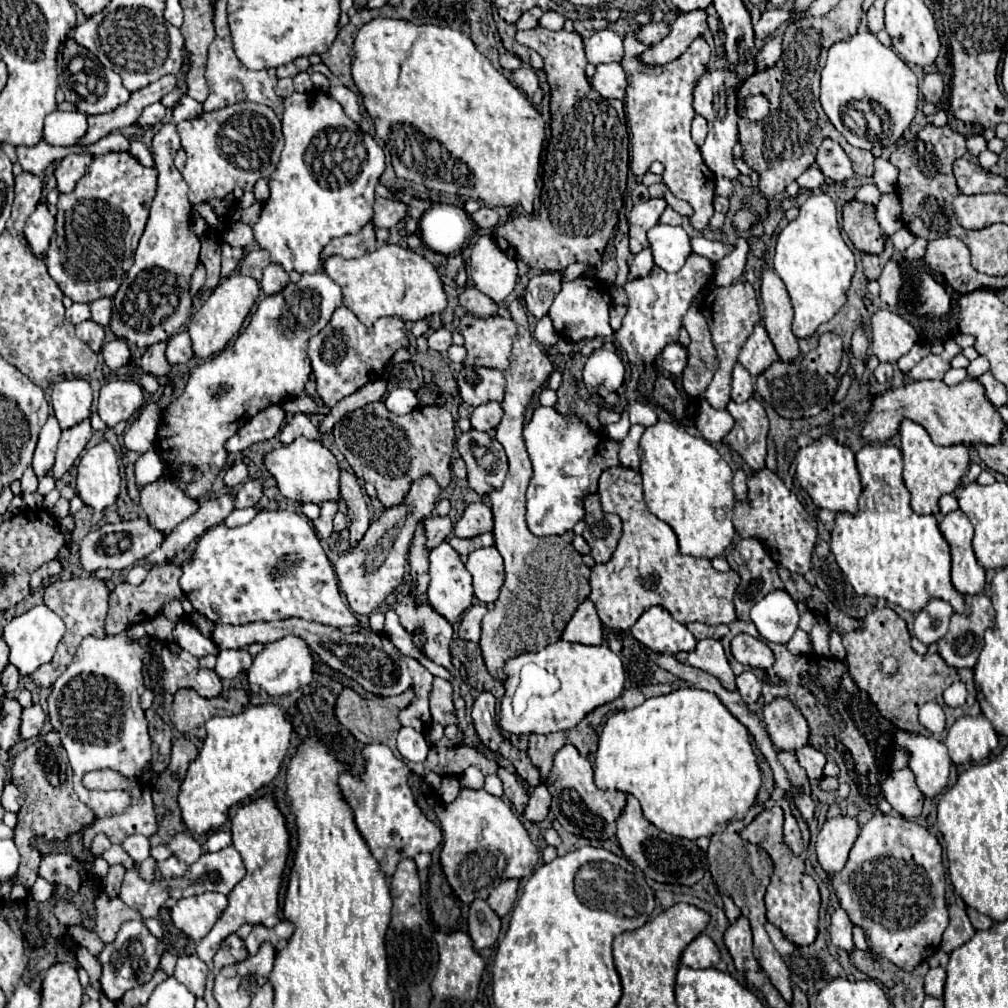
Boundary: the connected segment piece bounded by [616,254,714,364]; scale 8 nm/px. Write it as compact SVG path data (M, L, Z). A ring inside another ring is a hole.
M690 254L686 264L676 274L668 274L666 270L658 270L658 266L654 266L648 276L626 282L628 312L622 320L622 328L616 332L616 340L632 364L650 364L668 344L678 342L684 314L692 306L694 298L702 292L702 288L712 280L712 276L712 262L698 254Z

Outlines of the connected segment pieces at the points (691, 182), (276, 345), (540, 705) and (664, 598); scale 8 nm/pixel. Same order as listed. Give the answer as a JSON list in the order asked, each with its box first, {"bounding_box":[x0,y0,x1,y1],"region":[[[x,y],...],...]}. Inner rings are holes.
[{"bounding_box":[622,34,720,240],"region":[[[626,34],[624,38],[624,58],[622,58],[622,68],[626,70],[626,76],[628,76],[628,90],[626,90],[626,98],[624,98],[624,104],[626,104],[626,114],[628,114],[628,126],[630,126],[630,146],[632,146],[632,152],[630,152],[630,170],[636,174],[636,176],[642,176],[648,172],[648,166],[654,162],[654,160],[660,160],[664,164],[664,184],[672,190],[672,194],[676,198],[682,198],[686,200],[692,208],[694,208],[694,214],[690,216],[690,222],[696,224],[698,230],[702,230],[704,238],[708,240],[718,240],[720,238],[720,230],[708,230],[708,220],[710,216],[714,214],[714,208],[712,208],[712,198],[714,198],[714,174],[708,170],[708,166],[704,164],[702,156],[700,156],[700,148],[694,144],[694,140],[690,138],[690,122],[692,118],[696,116],[694,108],[692,108],[692,88],[694,88],[694,82],[704,74],[706,70],[706,64],[708,64],[708,58],[710,58],[710,48],[706,42],[694,42],[680,58],[676,58],[674,62],[668,62],[664,66],[646,66],[642,60],[640,60],[640,54],[646,50],[646,44],[636,40],[636,34]]]},{"bounding_box":[156,272,342,500],"region":[[[316,272],[316,274],[304,274],[302,276],[302,280],[298,282],[298,284],[288,284],[280,294],[276,294],[276,296],[266,296],[266,298],[262,298],[260,300],[260,304],[258,304],[258,308],[256,308],[256,312],[252,314],[252,320],[250,320],[250,324],[248,324],[248,328],[236,338],[236,342],[234,342],[234,346],[232,348],[224,348],[222,352],[218,352],[216,356],[210,356],[210,358],[204,358],[204,360],[200,360],[196,366],[192,366],[190,368],[190,376],[188,376],[188,382],[186,382],[186,388],[184,388],[184,392],[178,396],[178,398],[174,398],[172,400],[172,404],[162,412],[162,422],[160,422],[160,428],[158,428],[158,436],[156,436],[156,450],[158,450],[158,454],[166,460],[166,464],[186,464],[186,466],[190,466],[190,468],[194,468],[196,470],[196,482],[192,482],[192,484],[182,484],[182,482],[178,482],[182,488],[184,488],[184,492],[188,494],[188,496],[192,496],[192,498],[196,498],[196,500],[200,500],[208,490],[210,490],[210,486],[212,486],[212,482],[214,482],[214,478],[216,478],[216,474],[218,474],[218,470],[224,466],[224,462],[226,462],[226,450],[224,450],[224,442],[230,438],[230,436],[234,436],[252,416],[256,416],[260,410],[264,410],[266,406],[272,406],[272,404],[280,404],[280,402],[288,402],[288,400],[294,400],[294,398],[298,398],[302,392],[304,392],[304,384],[308,382],[308,378],[310,378],[310,372],[312,372],[312,368],[310,368],[310,360],[308,360],[308,354],[306,354],[306,350],[308,350],[308,340],[312,338],[312,336],[316,336],[328,322],[330,322],[330,318],[332,318],[332,314],[334,314],[334,310],[338,308],[338,306],[342,306],[342,292],[340,292],[340,286],[328,286],[328,276],[324,274],[324,272]]]},{"bounding_box":[498,640,624,734],"region":[[[556,640],[556,644],[550,644],[550,646],[546,646],[544,650],[540,650],[540,652],[536,652],[536,654],[522,654],[522,656],[516,656],[516,658],[512,658],[512,660],[508,660],[508,664],[506,664],[506,674],[508,674],[508,680],[514,680],[514,682],[506,682],[506,686],[512,686],[512,690],[508,690],[506,694],[504,694],[504,698],[502,698],[502,704],[500,704],[500,714],[498,714],[498,724],[500,724],[500,728],[502,730],[506,730],[506,732],[510,732],[510,734],[552,734],[552,732],[560,732],[560,730],[568,730],[568,728],[574,728],[588,712],[592,712],[594,708],[598,708],[598,706],[602,706],[602,704],[606,704],[606,702],[610,702],[610,700],[614,700],[614,698],[618,698],[620,696],[620,692],[622,692],[622,688],[624,688],[624,666],[622,666],[622,660],[606,646],[606,644],[602,644],[602,646],[584,646],[584,644],[576,644],[576,642],[566,642],[566,640]],[[544,662],[546,662],[546,670],[548,672],[552,672],[552,674],[556,674],[558,676],[558,680],[560,680],[560,688],[556,690],[556,692],[550,692],[548,694],[548,698],[542,698],[542,700],[536,700],[536,698],[530,698],[530,700],[526,700],[524,702],[524,706],[522,706],[522,710],[516,710],[514,708],[514,692],[516,692],[516,686],[514,686],[514,682],[516,682],[516,664],[536,664],[536,666],[544,666]]]},{"bounding_box":[588,466,740,632],"region":[[[624,466],[604,470],[600,476],[600,482],[598,482],[598,494],[600,494],[602,510],[616,512],[622,520],[622,536],[618,540],[618,548],[614,550],[610,562],[592,566],[592,576],[590,576],[592,592],[588,598],[596,604],[598,616],[606,628],[626,632],[652,606],[666,608],[672,614],[672,618],[678,620],[680,624],[702,622],[708,626],[716,626],[716,624],[730,624],[736,620],[734,592],[740,582],[738,574],[734,570],[728,570],[728,572],[714,570],[712,562],[708,558],[690,558],[690,556],[680,554],[678,538],[676,538],[674,530],[670,530],[670,526],[666,526],[666,522],[662,522],[662,520],[654,518],[654,514],[650,514],[648,506],[644,502],[644,496],[642,496],[642,478],[640,478],[638,470],[630,470]]]}]

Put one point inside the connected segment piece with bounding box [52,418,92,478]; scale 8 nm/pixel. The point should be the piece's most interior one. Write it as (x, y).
(73, 441)

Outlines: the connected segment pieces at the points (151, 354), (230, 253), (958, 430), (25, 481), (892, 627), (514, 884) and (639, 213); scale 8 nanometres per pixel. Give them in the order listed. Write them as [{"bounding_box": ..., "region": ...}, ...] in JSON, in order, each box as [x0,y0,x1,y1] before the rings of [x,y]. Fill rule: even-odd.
[{"bounding_box":[132,342,172,378],"region":[[[158,342],[154,346],[148,346],[140,360],[132,360],[132,366],[142,368],[144,372],[154,374],[156,378],[170,374],[172,364],[166,362],[166,342]]]},{"bounding_box":[222,242,244,278],"region":[[[222,242],[222,278],[230,276],[238,268],[242,256],[244,256],[244,248],[234,248]]]},{"bounding_box":[862,380,1006,446],"region":[[[920,380],[910,382],[898,390],[888,390],[874,398],[872,412],[862,426],[862,434],[870,442],[884,442],[898,432],[902,418],[910,418],[912,422],[924,426],[932,442],[940,446],[996,446],[1002,442],[1002,430],[1006,430],[1006,424],[1002,422],[996,406],[986,402],[986,390],[982,390],[978,380],[964,380],[958,386],[946,386],[940,380]]]},{"bounding_box":[22,466,38,494],"region":[[[28,466],[26,472],[24,472],[24,476],[22,476],[22,492],[24,494],[26,492],[36,492],[36,488],[38,488],[38,478],[36,478],[32,466]]]},{"bounding_box":[842,606,980,736],"region":[[[886,606],[886,608],[866,614],[860,620],[860,628],[846,632],[842,642],[848,652],[846,660],[848,660],[848,670],[854,678],[854,682],[858,684],[860,690],[866,690],[870,694],[878,712],[888,722],[892,722],[896,728],[928,736],[930,732],[918,722],[918,708],[926,702],[938,702],[944,708],[948,726],[952,726],[956,722],[956,718],[960,718],[964,714],[968,714],[968,716],[980,714],[980,706],[976,700],[976,688],[974,688],[974,672],[968,668],[962,670],[962,682],[968,686],[968,692],[970,692],[966,704],[960,708],[946,706],[942,700],[942,692],[952,682],[960,680],[960,672],[956,668],[950,668],[938,654],[924,654],[924,656],[916,654],[910,646],[910,632],[906,628],[906,622],[892,608]],[[888,656],[894,656],[898,660],[898,670],[892,676],[882,670],[882,662]]]},{"bounding_box":[486,880,518,918],"region":[[[506,880],[506,882],[498,884],[498,886],[492,890],[492,894],[488,896],[486,902],[488,902],[488,906],[490,906],[500,918],[504,918],[504,916],[512,910],[516,898],[518,898],[518,880]]]},{"bounding_box":[630,198,666,254],"region":[[[652,198],[632,208],[630,212],[630,252],[632,254],[638,254],[640,250],[650,246],[646,234],[652,226],[658,224],[658,218],[662,216],[664,208],[666,208],[666,202],[662,198]]]}]

